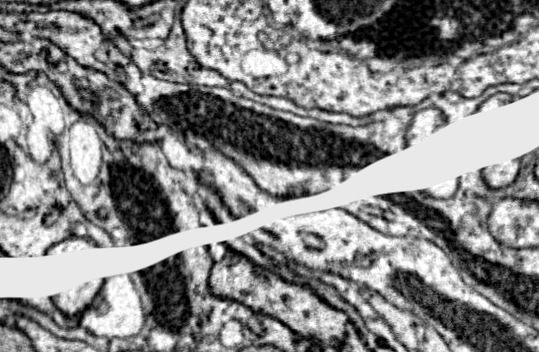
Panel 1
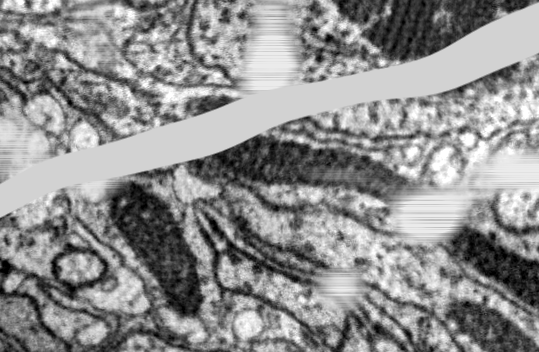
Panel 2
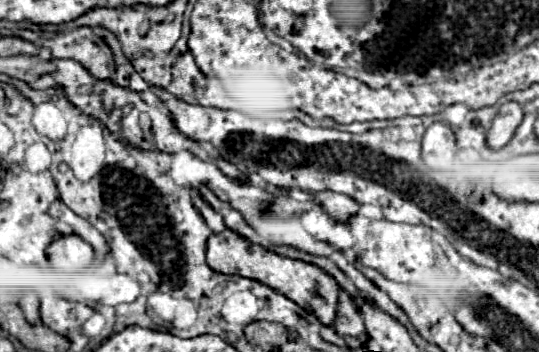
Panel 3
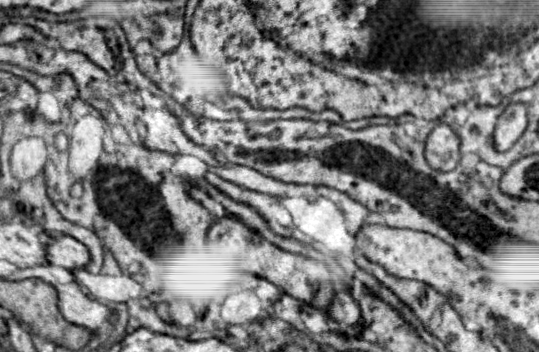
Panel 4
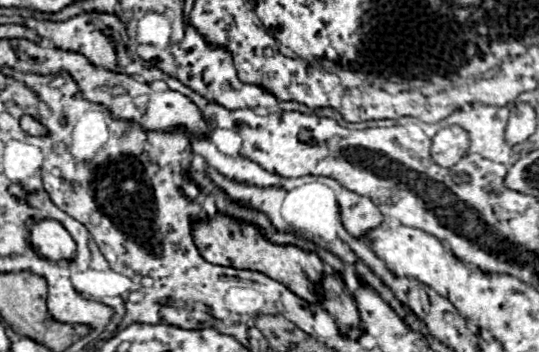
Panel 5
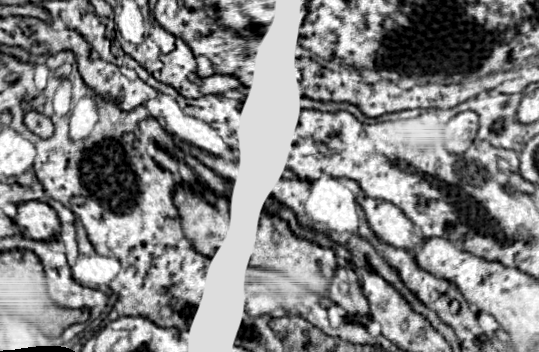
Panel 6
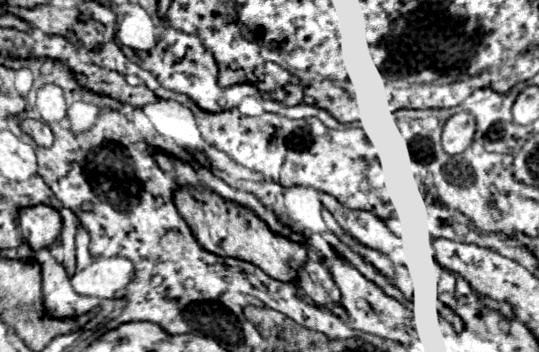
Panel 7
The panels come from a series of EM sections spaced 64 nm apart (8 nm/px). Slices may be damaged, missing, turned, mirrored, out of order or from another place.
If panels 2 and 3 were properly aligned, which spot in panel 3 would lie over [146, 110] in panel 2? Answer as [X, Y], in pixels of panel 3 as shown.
[153, 133]

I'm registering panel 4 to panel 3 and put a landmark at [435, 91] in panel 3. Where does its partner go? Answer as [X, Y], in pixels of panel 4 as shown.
[435, 92]

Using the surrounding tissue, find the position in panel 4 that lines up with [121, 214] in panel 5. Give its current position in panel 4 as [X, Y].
[125, 212]

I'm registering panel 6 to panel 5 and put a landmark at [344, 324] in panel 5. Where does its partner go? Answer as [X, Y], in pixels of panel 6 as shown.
[354, 321]

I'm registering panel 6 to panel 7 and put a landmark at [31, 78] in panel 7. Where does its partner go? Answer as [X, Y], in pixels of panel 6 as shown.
[49, 66]

